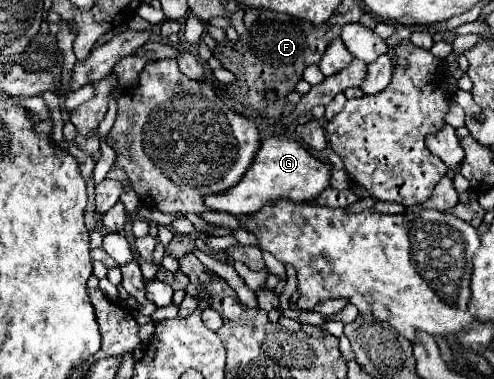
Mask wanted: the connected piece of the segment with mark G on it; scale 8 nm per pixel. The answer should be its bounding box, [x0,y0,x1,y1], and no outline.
[204,135,332,215]

